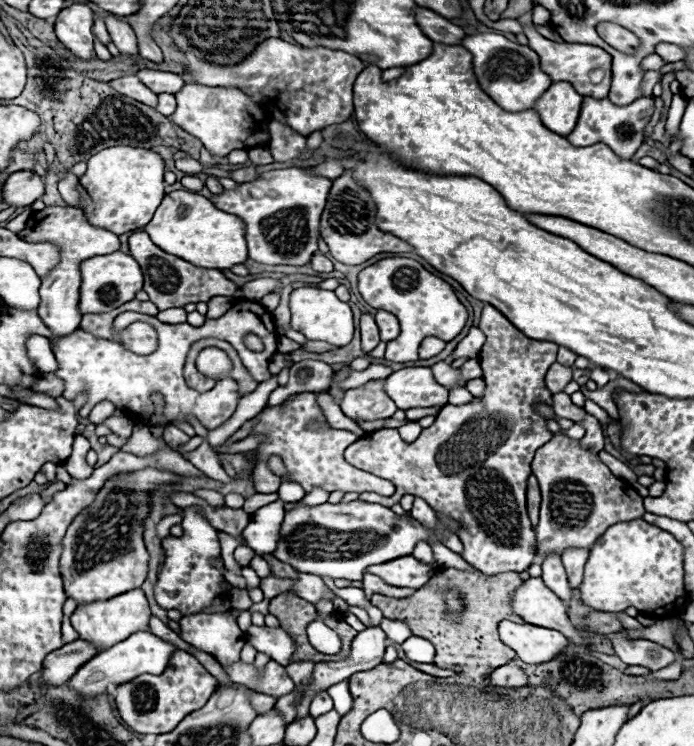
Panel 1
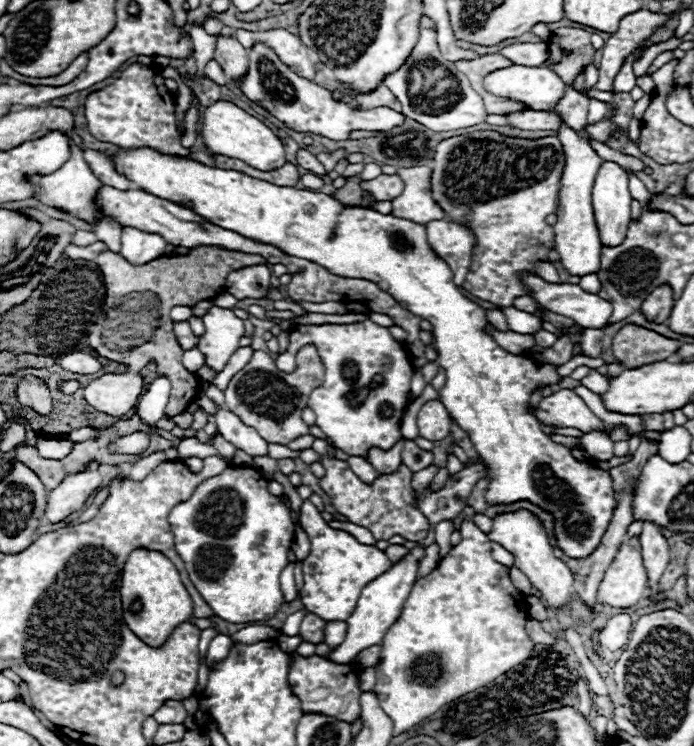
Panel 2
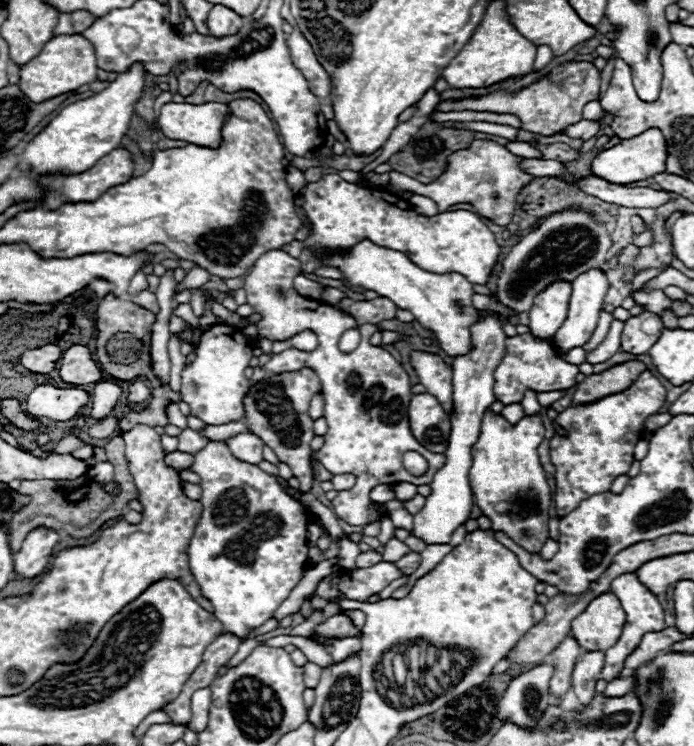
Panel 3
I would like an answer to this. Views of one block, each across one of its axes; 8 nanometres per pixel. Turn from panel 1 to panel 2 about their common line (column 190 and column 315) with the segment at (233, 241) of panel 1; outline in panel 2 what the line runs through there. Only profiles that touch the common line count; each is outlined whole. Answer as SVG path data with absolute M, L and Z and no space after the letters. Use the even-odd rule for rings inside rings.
M138 148L138 150L120 150L116 156L112 156L118 172L122 172L126 178L130 178L132 182L138 184L138 188L158 196L158 198L164 198L164 200L170 200L170 202L176 202L176 204L186 204L188 208L192 208L196 214L200 214L202 218L214 222L216 226L222 226L226 230L234 230L236 234L242 234L246 238L254 238L256 242L266 242L266 244L272 244L272 246L278 246L282 252L290 254L290 256L298 256L298 258L306 258L310 262L316 262L324 268L328 268L332 274L338 274L338 276L346 276L346 278L366 278L370 282L376 282L382 290L390 292L390 296L398 298L398 302L402 302L402 306L406 306L406 310L410 310L412 314L418 314L422 320L428 320L432 322L432 346L436 348L438 352L438 366L446 370L446 384L444 388L440 390L440 402L446 406L450 418L462 428L468 432L470 440L474 442L476 446L476 452L480 454L480 458L484 462L488 462L488 466L492 468L492 480L490 480L490 486L488 486L488 492L486 492L486 500L488 504L512 504L512 502L518 502L518 500L530 500L538 506L542 506L544 510L552 512L554 518L556 518L556 526L554 526L554 534L556 534L556 540L558 540L558 546L570 556L570 558L586 558L596 546L598 542L602 540L608 524L610 524L610 518L612 518L612 512L614 512L614 506L616 506L616 500L614 500L614 490L612 490L612 478L608 474L608 470L600 470L598 466L594 466L592 462L578 462L572 454L570 454L570 448L562 446L562 444L556 444L548 438L548 434L544 434L540 430L540 422L536 420L536 416L528 410L528 400L532 396L532 392L536 388L544 388L544 386L552 386L552 384L558 384L562 380L562 376L558 374L558 366L554 364L542 364L540 366L540 360L530 356L530 354L510 354L506 352L504 348L500 348L496 344L496 340L484 330L484 326L488 324L486 320L486 310L482 306L478 306L476 302L468 300L460 288L454 284L454 274L452 270L446 266L446 262L442 262L442 258L438 258L434 254L434 250L430 248L428 244L428 238L426 238L426 228L422 224L416 224L416 222L410 222L410 220L402 220L402 218L396 218L396 216L386 216L386 214L380 214L376 210L364 210L364 208L346 208L342 206L340 202L336 202L334 198L330 198L328 194L320 194L320 192L312 192L312 190L298 190L298 188L288 188L288 186L274 186L270 182L264 182L264 180L256 180L256 178L250 178L250 176L244 176L240 172L234 172L234 170L220 170L220 168L208 168L208 166L202 166L200 162L194 162L194 160L186 160L186 158L180 158L180 156L162 156L158 154L156 150L152 148Z

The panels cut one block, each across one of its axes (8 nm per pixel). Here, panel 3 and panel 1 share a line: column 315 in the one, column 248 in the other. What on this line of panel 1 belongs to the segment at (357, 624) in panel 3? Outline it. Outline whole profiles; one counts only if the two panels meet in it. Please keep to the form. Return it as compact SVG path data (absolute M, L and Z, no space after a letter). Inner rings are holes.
M250 626L246 632L246 640L258 650L268 654L278 664L286 666L292 658L294 642L282 628L268 628L268 626Z

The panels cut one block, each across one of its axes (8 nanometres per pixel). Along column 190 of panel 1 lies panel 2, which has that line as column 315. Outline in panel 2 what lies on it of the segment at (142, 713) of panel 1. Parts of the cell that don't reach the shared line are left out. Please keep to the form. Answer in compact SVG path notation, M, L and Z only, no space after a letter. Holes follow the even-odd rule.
M290 654L292 666L290 666L290 686L294 694L302 702L302 712L316 712L316 714L328 714L346 722L354 722L354 718L360 716L360 694L358 688L358 668L354 664L334 664L330 660L324 660L320 656L302 658L298 654Z

